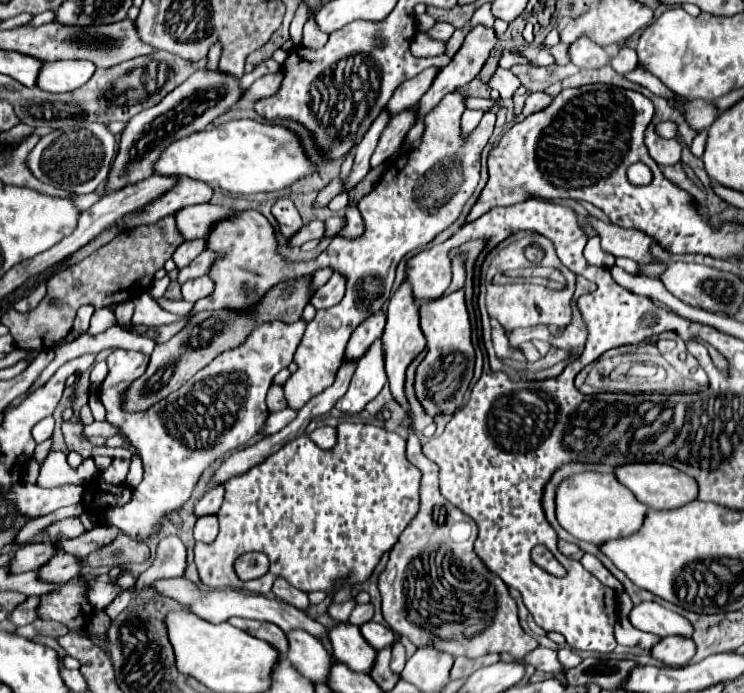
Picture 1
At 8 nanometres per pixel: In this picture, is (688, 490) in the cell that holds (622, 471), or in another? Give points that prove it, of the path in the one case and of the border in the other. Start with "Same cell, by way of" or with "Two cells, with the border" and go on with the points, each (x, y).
Same cell, by way of (681, 486)

